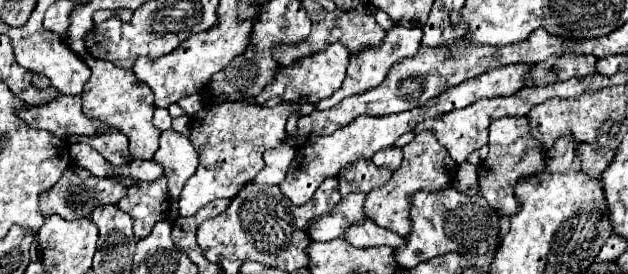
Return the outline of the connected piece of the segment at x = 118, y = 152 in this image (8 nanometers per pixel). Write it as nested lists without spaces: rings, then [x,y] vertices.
[[[104,132],[104,134],[94,134],[94,136],[68,136],[68,142],[70,144],[84,142],[88,146],[92,146],[114,166],[130,160],[128,140],[122,132]]]

